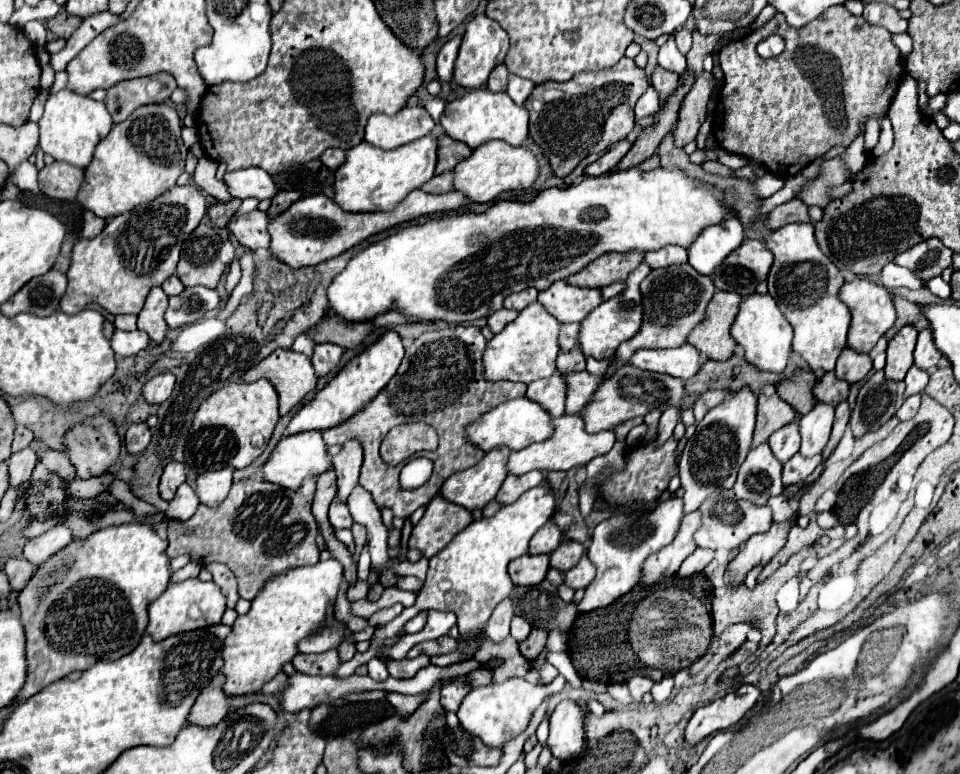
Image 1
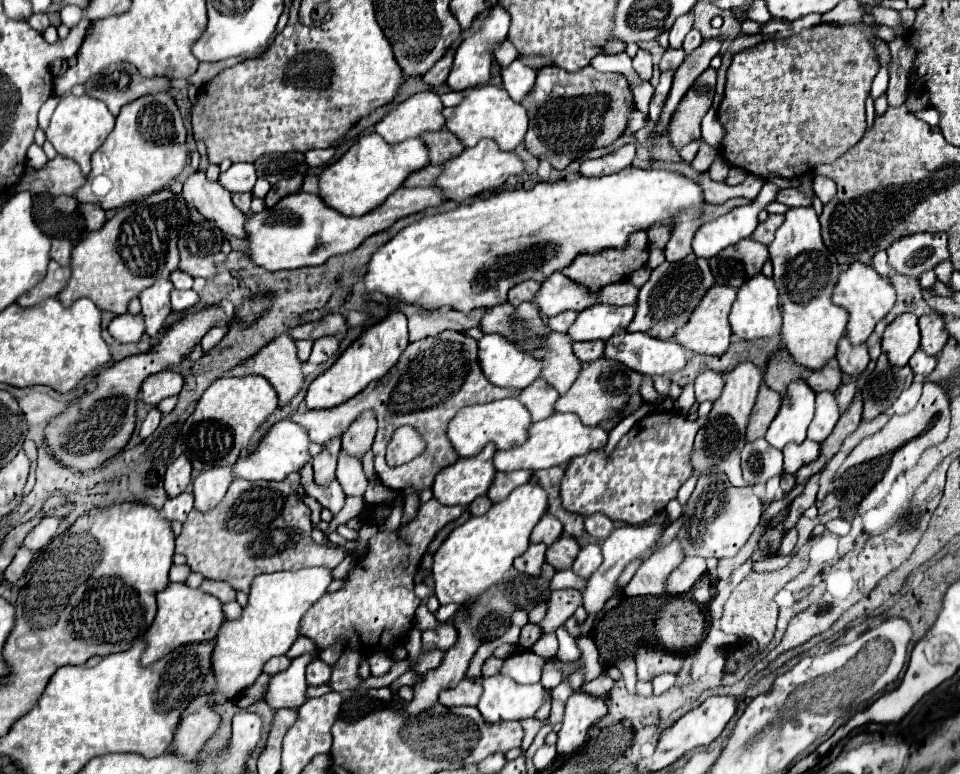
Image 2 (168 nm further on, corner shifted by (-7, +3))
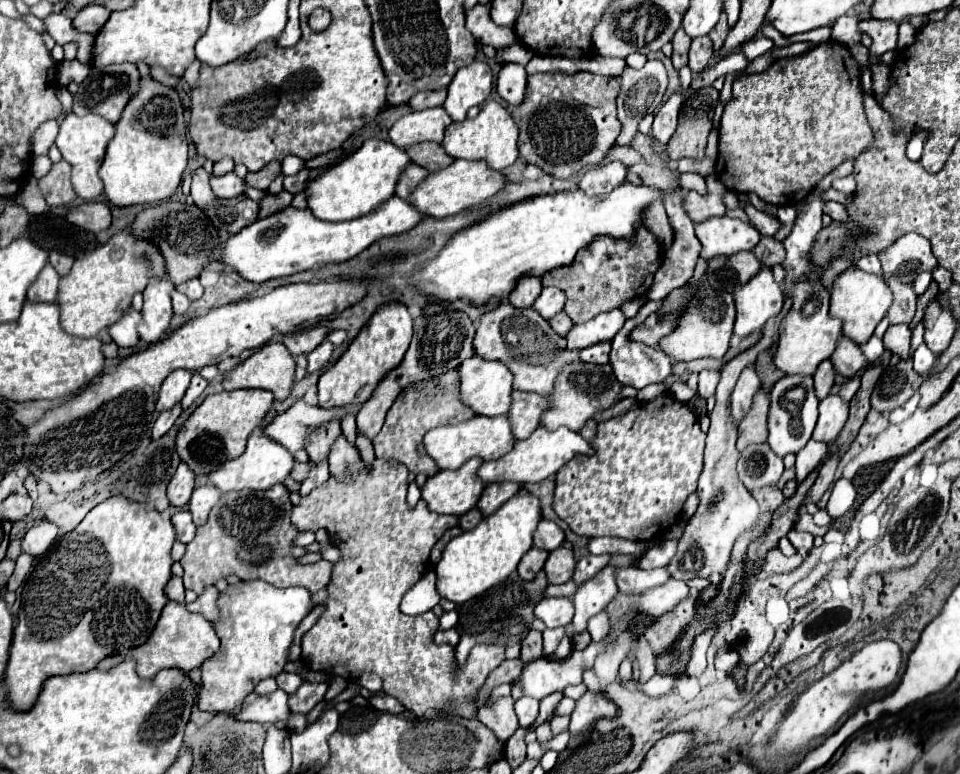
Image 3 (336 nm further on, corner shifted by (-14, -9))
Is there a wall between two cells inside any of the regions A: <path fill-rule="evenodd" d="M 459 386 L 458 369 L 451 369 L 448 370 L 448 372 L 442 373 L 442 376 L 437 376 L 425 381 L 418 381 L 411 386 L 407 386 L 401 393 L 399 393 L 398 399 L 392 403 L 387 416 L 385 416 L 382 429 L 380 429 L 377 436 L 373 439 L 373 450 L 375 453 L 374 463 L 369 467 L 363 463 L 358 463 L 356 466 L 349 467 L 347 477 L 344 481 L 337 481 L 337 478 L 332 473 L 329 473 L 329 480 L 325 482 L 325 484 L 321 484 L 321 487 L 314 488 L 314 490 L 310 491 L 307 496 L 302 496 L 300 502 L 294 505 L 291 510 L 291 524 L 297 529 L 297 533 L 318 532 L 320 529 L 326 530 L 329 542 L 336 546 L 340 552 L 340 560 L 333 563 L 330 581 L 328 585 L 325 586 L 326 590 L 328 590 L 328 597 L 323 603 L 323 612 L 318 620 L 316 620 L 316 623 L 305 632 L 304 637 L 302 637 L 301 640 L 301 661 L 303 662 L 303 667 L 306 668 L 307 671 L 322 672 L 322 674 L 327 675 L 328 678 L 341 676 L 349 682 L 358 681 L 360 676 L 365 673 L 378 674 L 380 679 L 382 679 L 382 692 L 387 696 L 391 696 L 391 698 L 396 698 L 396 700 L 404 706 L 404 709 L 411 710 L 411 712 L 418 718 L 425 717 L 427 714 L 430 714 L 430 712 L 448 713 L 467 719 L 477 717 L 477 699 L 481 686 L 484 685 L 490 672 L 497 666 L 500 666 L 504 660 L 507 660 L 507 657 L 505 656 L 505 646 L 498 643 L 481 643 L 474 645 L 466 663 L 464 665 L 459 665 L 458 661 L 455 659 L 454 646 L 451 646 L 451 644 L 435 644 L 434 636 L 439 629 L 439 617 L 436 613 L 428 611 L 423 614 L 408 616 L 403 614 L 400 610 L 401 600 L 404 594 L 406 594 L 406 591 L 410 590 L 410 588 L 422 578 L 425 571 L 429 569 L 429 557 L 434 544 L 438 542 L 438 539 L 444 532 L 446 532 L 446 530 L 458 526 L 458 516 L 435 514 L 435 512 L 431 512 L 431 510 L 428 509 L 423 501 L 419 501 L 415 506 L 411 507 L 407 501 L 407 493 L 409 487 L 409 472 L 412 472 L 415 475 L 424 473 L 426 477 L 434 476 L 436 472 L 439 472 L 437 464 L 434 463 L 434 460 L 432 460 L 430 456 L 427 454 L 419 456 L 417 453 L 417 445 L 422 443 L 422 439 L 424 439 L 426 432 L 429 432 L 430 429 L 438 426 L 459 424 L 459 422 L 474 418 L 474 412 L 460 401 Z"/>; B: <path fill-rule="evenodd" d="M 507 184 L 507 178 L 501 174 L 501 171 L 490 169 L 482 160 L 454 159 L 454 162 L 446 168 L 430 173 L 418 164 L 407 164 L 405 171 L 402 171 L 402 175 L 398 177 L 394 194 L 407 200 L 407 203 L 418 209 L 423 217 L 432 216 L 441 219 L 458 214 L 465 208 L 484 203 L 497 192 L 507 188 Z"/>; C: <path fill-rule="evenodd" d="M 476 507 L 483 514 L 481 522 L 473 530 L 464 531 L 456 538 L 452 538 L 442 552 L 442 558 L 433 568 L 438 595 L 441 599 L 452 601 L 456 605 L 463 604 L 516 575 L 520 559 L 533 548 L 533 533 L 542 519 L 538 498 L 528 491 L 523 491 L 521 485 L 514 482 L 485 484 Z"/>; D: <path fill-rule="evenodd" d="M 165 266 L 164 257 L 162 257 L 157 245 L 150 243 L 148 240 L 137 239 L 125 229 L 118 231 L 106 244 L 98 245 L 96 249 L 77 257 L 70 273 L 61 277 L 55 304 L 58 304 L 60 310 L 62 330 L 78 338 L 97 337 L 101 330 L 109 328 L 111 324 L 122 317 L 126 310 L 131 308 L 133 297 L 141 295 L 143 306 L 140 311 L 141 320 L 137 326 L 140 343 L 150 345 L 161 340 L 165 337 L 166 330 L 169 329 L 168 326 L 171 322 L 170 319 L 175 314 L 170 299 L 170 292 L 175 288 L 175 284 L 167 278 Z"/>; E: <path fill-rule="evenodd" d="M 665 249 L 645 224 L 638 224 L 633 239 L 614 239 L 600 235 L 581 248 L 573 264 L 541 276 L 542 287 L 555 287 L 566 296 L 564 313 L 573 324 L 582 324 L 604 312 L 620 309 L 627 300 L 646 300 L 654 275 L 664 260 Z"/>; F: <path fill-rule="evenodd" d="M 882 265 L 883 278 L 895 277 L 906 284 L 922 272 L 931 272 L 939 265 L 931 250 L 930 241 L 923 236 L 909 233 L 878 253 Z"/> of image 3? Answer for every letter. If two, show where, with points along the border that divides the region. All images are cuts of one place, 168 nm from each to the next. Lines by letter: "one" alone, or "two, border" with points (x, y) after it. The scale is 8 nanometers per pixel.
A: two, border (375, 458), (395, 459), (403, 463), (409, 471)
B: two, border (429, 174), (413, 189), (408, 199)
C: two, border (521, 490), (506, 499), (492, 513), (483, 517)
D: two, border (166, 277), (154, 276), (145, 286), (141, 295)
E: one
F: one

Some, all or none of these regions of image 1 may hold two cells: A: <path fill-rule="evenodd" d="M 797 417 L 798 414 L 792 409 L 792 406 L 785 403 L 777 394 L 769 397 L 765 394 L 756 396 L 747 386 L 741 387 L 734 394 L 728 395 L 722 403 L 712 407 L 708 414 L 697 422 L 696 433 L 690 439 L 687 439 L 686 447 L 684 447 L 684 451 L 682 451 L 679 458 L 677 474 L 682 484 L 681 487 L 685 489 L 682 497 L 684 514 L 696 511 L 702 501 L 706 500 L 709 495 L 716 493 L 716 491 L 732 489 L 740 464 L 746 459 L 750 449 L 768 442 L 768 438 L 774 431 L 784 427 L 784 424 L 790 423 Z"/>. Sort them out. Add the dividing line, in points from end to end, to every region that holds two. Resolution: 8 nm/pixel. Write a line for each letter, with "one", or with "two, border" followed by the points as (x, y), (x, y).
A: two, border (757, 396), (754, 422), (751, 447)

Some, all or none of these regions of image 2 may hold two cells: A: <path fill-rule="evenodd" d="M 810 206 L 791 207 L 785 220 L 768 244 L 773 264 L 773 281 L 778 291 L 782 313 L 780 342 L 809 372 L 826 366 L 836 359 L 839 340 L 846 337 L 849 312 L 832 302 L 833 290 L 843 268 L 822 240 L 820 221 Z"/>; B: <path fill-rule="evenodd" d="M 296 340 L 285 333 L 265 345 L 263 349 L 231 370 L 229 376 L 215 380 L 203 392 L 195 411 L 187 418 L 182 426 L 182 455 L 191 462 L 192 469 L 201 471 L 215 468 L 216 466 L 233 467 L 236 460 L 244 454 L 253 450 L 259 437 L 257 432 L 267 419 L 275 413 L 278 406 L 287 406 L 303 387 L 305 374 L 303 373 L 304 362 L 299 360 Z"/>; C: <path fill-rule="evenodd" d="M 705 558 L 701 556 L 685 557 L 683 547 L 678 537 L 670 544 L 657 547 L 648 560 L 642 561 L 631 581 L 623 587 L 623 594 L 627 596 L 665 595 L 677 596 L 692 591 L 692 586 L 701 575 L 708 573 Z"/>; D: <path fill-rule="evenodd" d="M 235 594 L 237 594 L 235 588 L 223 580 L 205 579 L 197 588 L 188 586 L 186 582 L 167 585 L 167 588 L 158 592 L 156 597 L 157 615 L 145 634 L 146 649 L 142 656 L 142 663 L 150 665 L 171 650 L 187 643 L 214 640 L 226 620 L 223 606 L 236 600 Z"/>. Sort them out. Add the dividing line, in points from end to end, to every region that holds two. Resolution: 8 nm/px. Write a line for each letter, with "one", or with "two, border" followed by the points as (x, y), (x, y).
A: one
B: two, border (230, 375), (239, 377), (254, 374), (262, 375), (276, 391), (279, 405)
C: two, border (685, 557), (667, 577), (665, 594)
D: two, border (200, 586), (209, 594), (214, 595), (223, 605)

